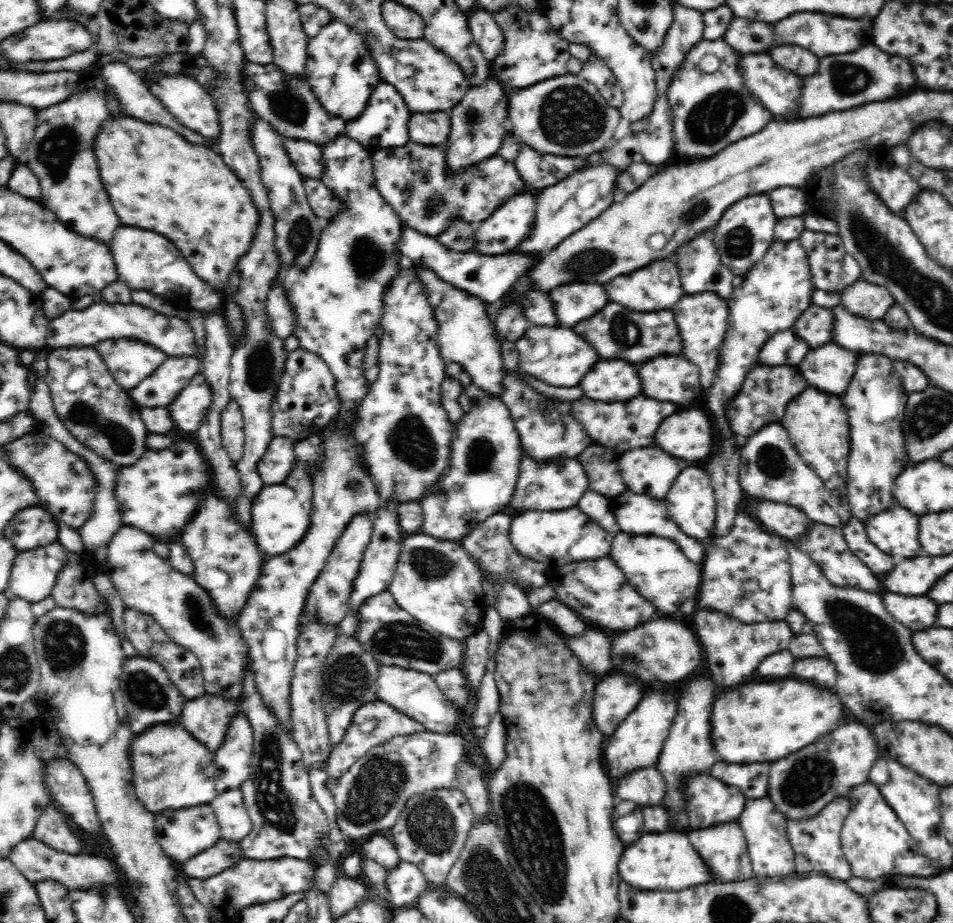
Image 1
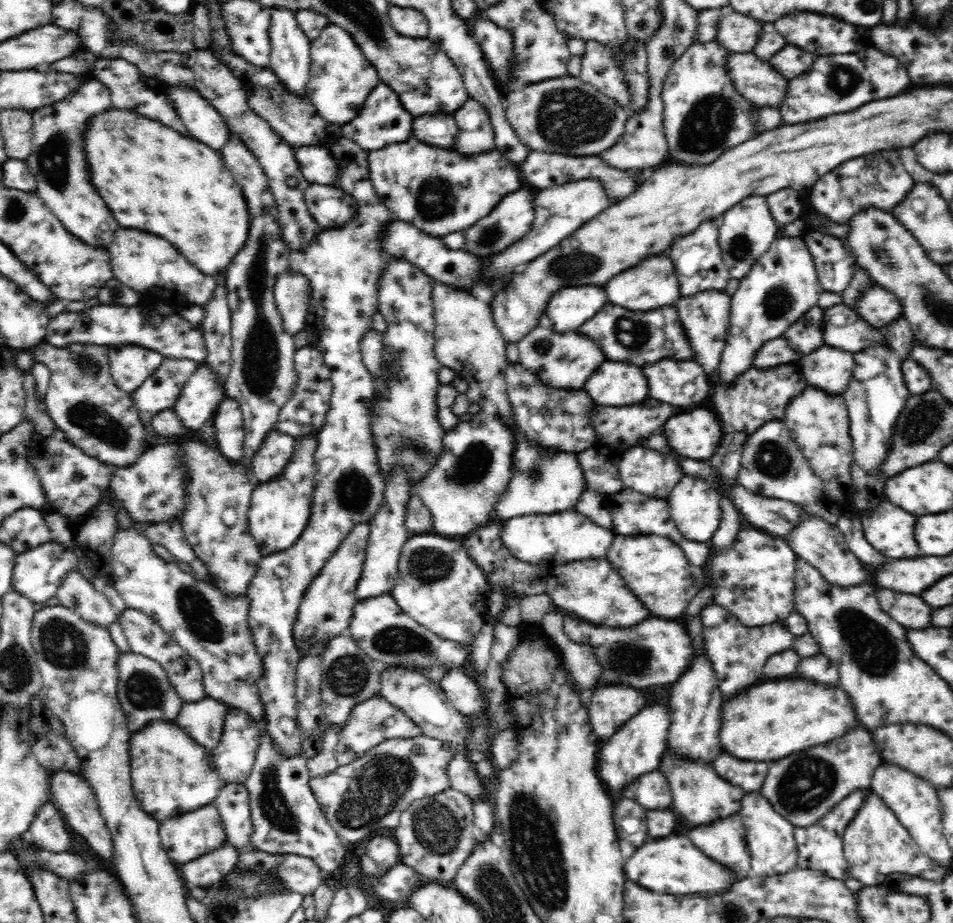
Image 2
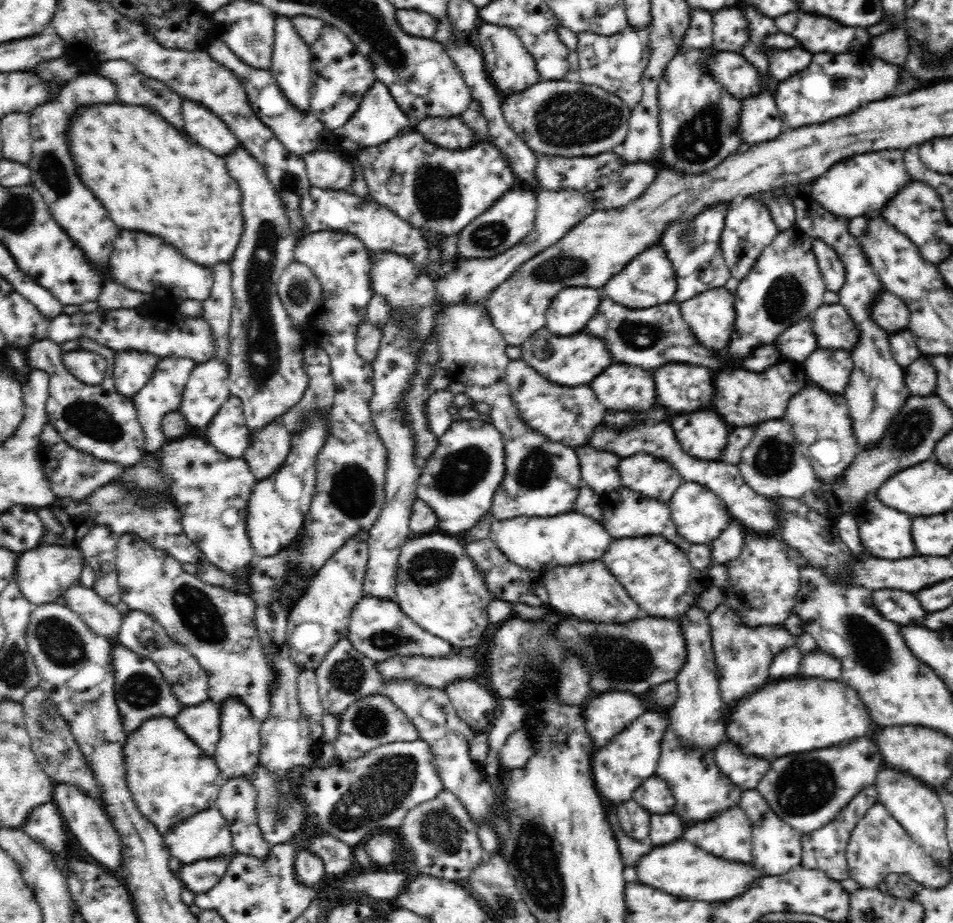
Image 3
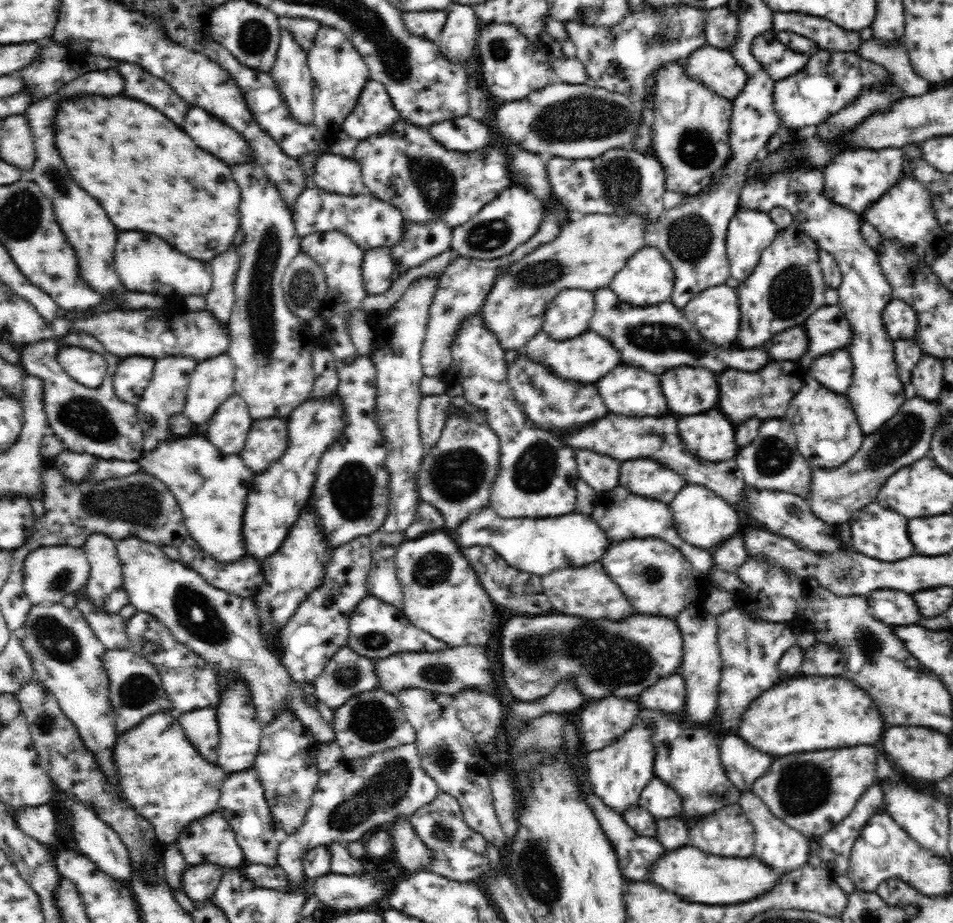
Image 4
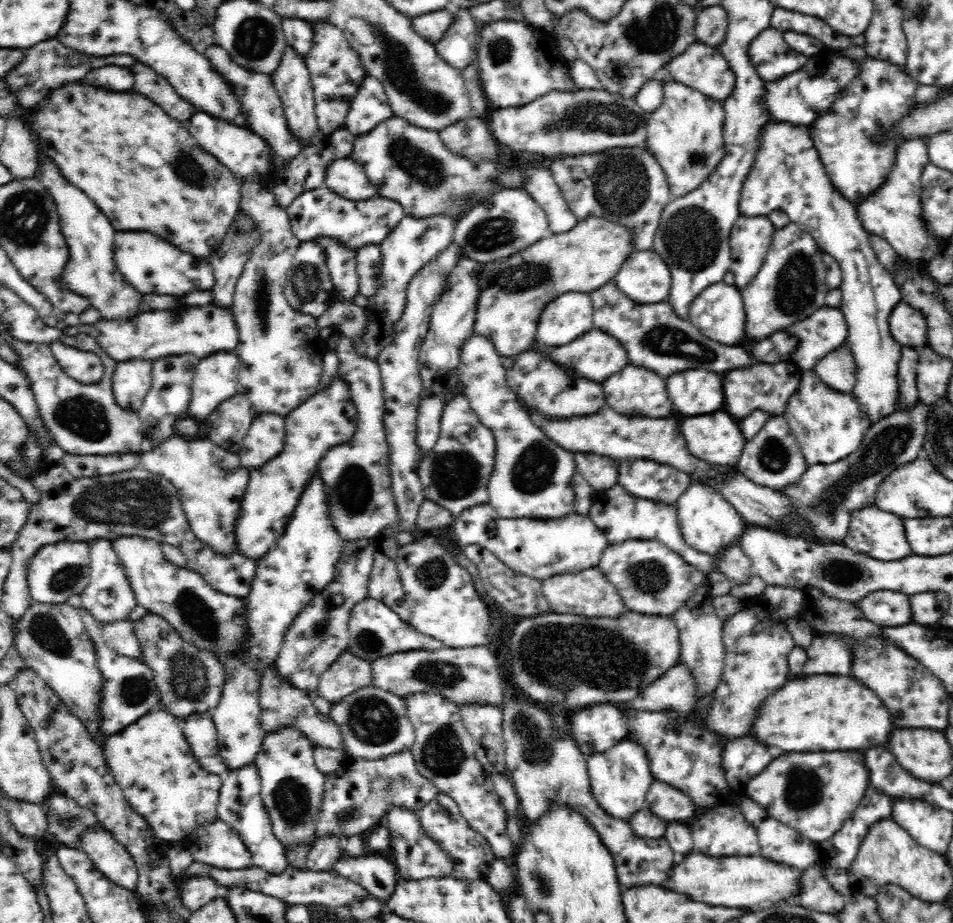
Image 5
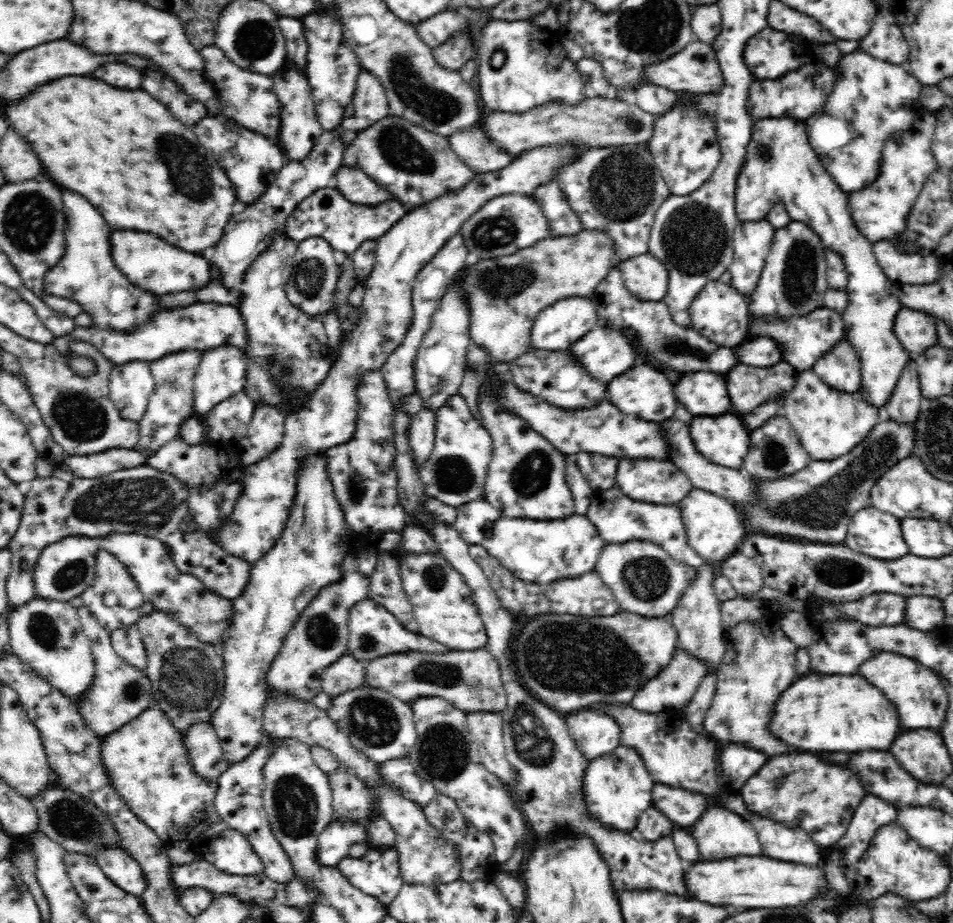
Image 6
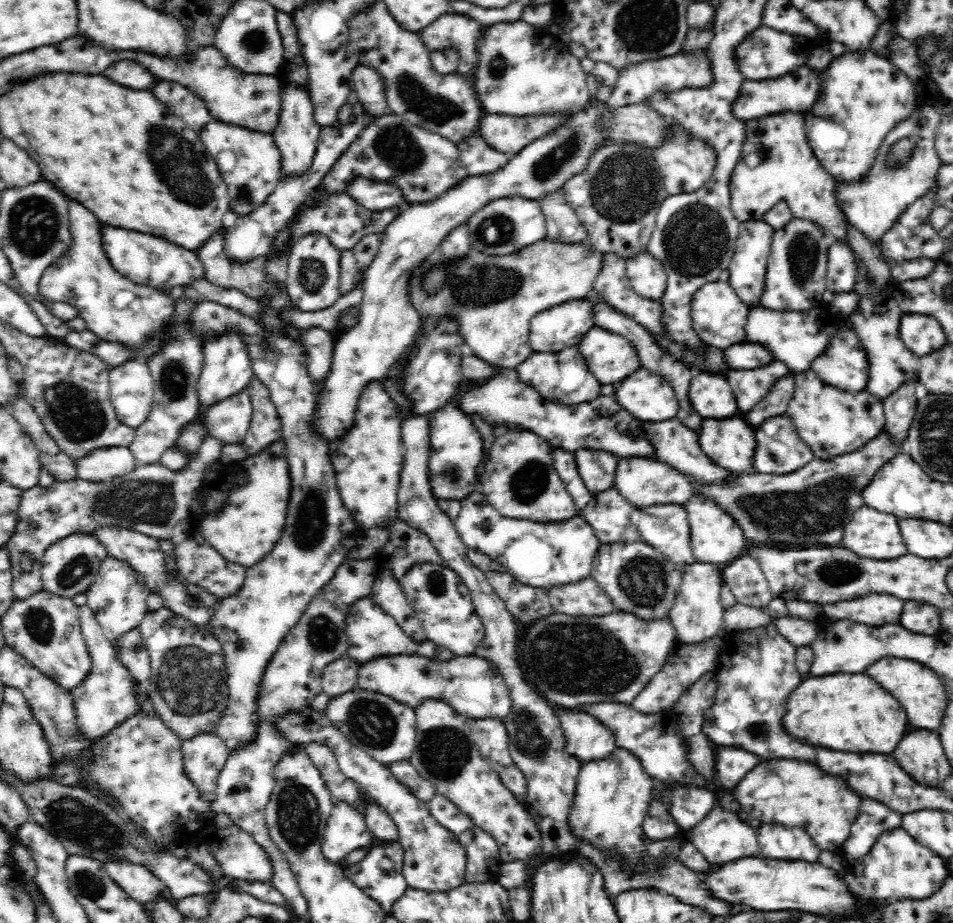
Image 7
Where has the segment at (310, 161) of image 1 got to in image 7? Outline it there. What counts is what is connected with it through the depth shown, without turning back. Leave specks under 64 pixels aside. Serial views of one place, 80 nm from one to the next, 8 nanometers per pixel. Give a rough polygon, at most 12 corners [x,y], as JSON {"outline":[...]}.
{"outline":[[358,177],[347,192],[372,211],[409,204],[394,181]]}

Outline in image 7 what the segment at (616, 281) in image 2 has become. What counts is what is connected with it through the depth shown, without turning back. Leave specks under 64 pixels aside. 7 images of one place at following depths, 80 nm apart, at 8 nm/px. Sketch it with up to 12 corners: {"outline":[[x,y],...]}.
{"outline":[[649,252],[625,259],[626,276],[642,298],[659,300],[667,285],[662,261]]}

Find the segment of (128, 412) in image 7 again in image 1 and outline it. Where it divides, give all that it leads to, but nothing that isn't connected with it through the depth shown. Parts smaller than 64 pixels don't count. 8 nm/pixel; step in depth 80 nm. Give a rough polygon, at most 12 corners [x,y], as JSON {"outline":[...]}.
{"outline":[[104,340],[98,350],[130,391],[167,355],[138,340]]}

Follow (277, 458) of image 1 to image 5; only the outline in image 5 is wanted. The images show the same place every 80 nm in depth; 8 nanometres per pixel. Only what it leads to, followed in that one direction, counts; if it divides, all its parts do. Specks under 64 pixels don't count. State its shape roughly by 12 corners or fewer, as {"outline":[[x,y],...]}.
{"outline":[[254,416],[236,454],[246,469],[282,452],[285,417]]}

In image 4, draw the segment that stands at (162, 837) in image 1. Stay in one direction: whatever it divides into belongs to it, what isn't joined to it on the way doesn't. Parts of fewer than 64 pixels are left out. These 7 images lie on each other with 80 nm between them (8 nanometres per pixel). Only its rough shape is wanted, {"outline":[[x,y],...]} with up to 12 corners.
{"outline":[[218,812],[175,843],[188,866],[237,870],[247,861]]}

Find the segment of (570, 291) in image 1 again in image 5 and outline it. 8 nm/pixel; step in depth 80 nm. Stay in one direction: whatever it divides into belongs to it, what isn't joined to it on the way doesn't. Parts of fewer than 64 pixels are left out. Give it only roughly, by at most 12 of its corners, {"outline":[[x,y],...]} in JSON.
{"outline":[[589,293],[546,305],[534,337],[562,348],[596,328]]}

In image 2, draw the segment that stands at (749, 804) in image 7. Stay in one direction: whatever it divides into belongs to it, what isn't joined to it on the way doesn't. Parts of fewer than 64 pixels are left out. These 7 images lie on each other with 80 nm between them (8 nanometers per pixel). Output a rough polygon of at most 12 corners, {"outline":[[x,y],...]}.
{"outline":[[870,730],[772,762],[760,792],[810,828],[883,763]]}

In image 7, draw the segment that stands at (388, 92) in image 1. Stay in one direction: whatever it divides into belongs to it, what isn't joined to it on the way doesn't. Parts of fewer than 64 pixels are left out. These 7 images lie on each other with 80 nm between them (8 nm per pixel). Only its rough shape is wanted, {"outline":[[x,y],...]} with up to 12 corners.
{"outline":[[358,62],[352,89],[372,119],[388,114],[377,70]]}

